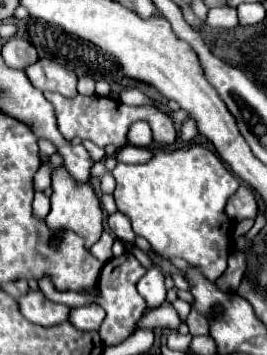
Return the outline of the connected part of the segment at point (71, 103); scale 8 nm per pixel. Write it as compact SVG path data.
M44 93L46 99L54 105L56 109L56 119L58 119L58 129L62 131L62 135L66 139L90 139L94 141L98 147L106 147L106 145L116 145L116 147L124 147L126 145L126 133L128 127L134 121L146 121L154 133L154 141L160 145L170 145L178 139L178 131L172 123L172 119L162 113L160 109L152 107L152 105L140 105L140 107L128 107L112 97L100 97L100 95L76 95L76 97L64 97L60 93Z

